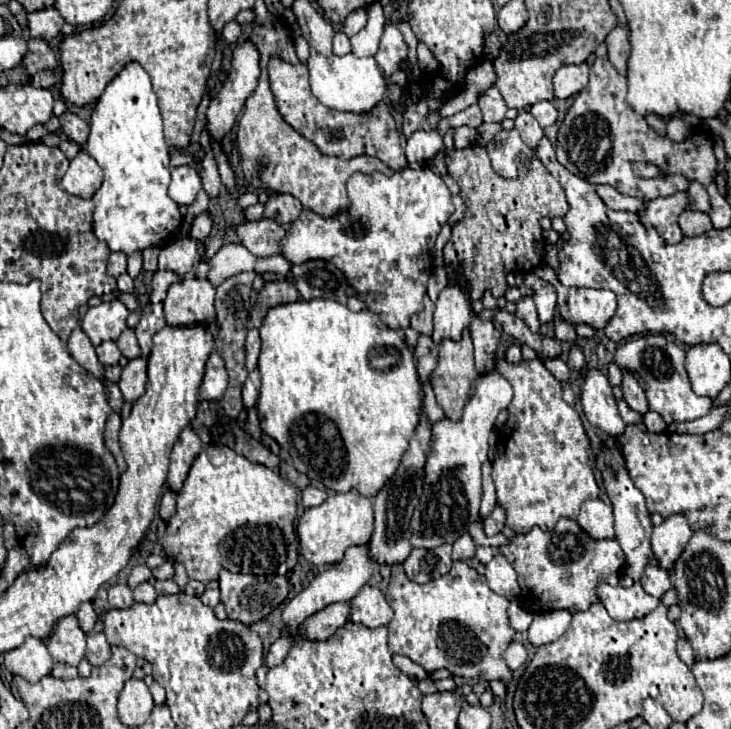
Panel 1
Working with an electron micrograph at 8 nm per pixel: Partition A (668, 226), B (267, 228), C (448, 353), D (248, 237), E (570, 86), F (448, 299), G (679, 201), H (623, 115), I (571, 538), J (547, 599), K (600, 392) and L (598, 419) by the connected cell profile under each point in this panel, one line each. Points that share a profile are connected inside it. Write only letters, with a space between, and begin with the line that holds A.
A G
B D
C
E
F
H
I J
K L

